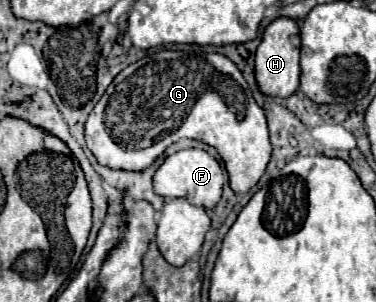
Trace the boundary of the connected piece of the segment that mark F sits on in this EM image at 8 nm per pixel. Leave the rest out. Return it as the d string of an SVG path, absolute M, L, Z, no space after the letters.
M189 148L189 150L179 150L171 156L165 156L161 166L153 174L153 190L161 198L185 198L193 206L201 208L213 208L219 198L221 198L221 188L227 182L227 174L223 166L209 156L205 150Z

